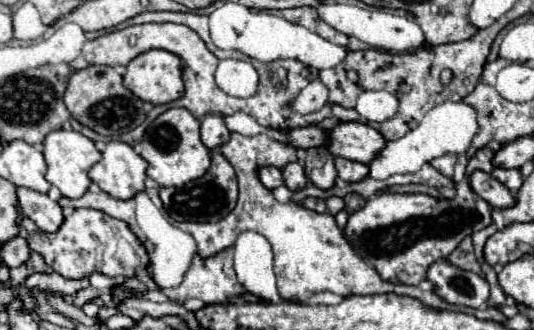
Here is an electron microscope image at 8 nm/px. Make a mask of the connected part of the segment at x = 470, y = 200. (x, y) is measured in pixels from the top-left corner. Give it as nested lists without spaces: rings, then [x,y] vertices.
[[[467,181],[457,183],[453,199],[433,199],[429,195],[377,193],[359,211],[351,213],[343,229],[357,255],[375,267],[391,283],[419,285],[431,263],[447,257],[463,237],[491,223],[491,207],[473,193]]]

